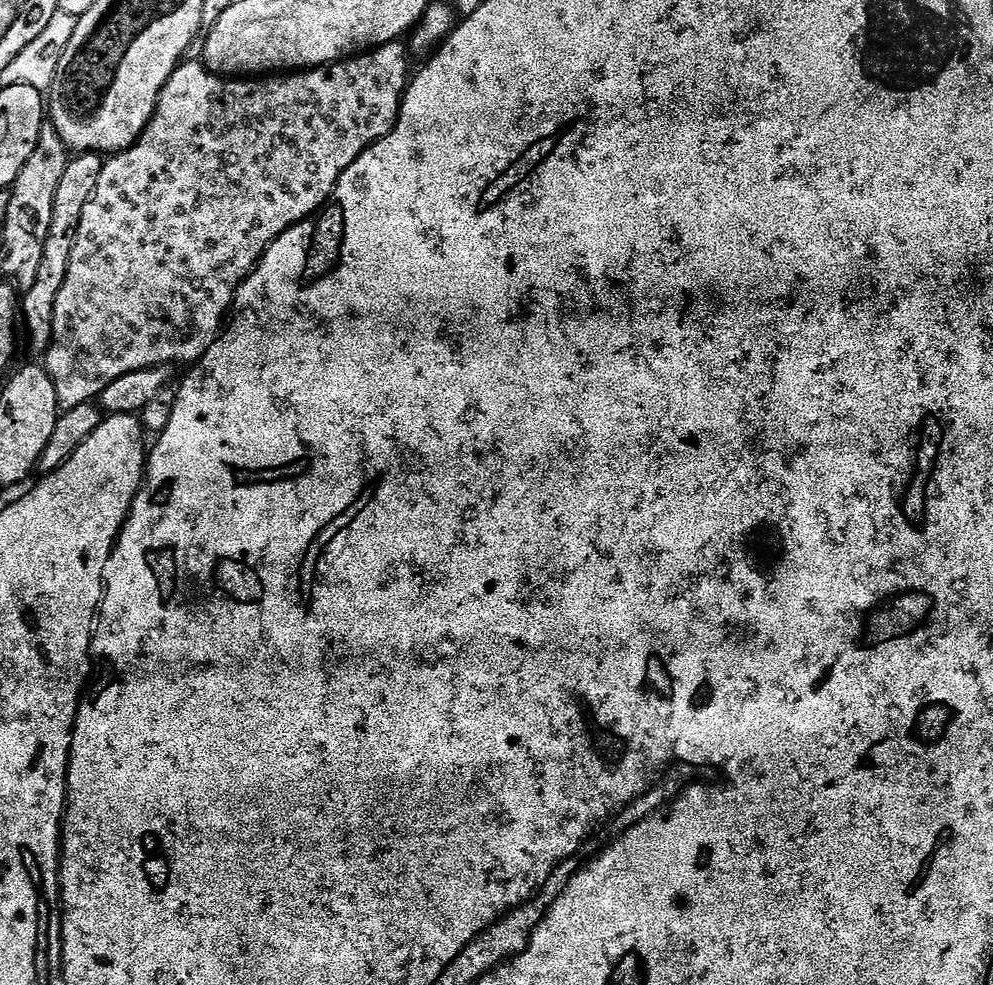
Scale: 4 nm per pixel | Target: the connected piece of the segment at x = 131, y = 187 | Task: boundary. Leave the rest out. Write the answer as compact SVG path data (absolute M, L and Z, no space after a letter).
M400 42L382 44L379 48L361 52L359 56L342 60L339 64L296 70L291 74L272 74L267 78L225 78L208 71L200 62L184 62L174 70L143 134L124 152L117 152L105 159L98 186L90 202L86 202L86 210L82 210L82 222L78 222L78 238L74 238L74 250L70 254L70 270L66 270L66 282L62 282L62 290L58 290L58 302L54 306L52 345L42 357L42 367L54 382L56 402L61 409L93 403L100 397L102 390L106 390L114 378L122 378L122 374L143 368L158 368L161 364L188 366L207 354L208 348L220 337L225 327L240 283L259 264L267 248L287 228L315 217L332 197L338 178L342 178L344 171L367 148L396 127L396 119L400 117L400 103L404 101L404 90L410 83L410 52L402 45Z

